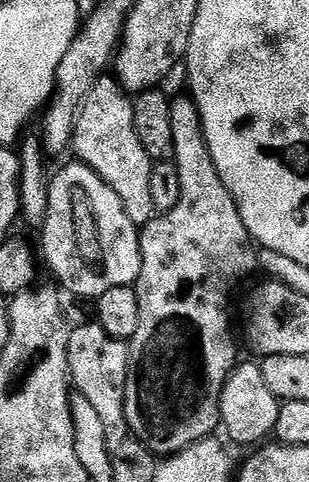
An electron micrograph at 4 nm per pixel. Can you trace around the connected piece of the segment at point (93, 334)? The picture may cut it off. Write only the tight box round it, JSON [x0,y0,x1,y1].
[69,321,131,451]

